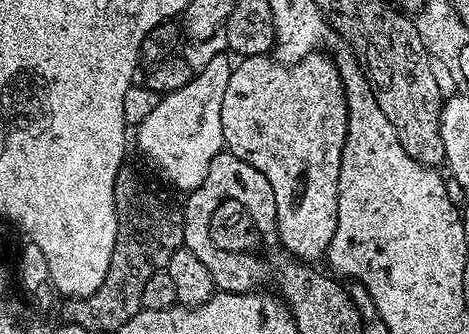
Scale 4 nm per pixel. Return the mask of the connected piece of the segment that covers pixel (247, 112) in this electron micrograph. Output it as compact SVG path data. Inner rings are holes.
M311 50L291 64L265 56L244 56L232 67L225 99L221 102L221 126L226 151L249 162L269 178L277 202L279 242L292 257L315 262L333 242L337 230L339 172L347 137L347 99L334 59L323 50Z

